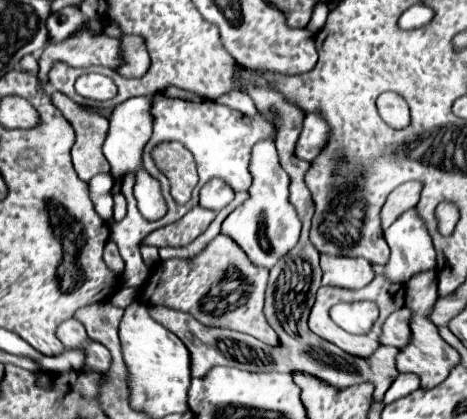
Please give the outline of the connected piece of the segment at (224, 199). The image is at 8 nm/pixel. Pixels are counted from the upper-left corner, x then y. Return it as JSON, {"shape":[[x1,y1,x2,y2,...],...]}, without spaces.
{"shape":[[212,178,200,190,200,204,206,206,208,210,216,210,218,212,224,206,228,206,232,200,234,200,232,188,226,182,222,182,220,178]]}

